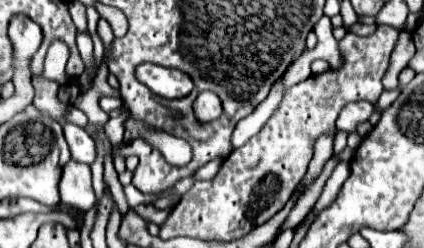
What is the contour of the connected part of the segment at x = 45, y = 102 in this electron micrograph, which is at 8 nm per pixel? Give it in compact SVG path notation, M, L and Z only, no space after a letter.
M33 76L33 78L31 78L31 84L33 84L33 88L35 88L35 100L33 100L33 104L35 104L41 112L45 112L47 116L55 118L57 122L65 122L67 104L63 104L63 102L57 98L59 84L53 82L53 80L41 78L41 76Z

